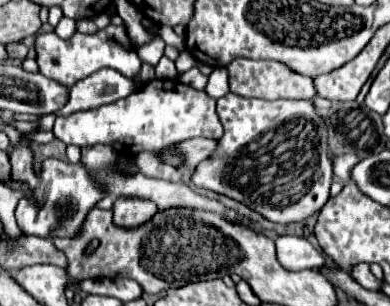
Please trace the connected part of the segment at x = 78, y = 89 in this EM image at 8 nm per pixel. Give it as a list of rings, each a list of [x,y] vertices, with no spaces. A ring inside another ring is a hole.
[[[103,69],[97,71],[95,75],[89,75],[85,81],[71,87],[71,99],[69,103],[59,109],[55,115],[69,115],[79,109],[93,109],[105,103],[119,101],[123,97],[129,97],[135,91],[135,81],[123,79],[123,75]]]

